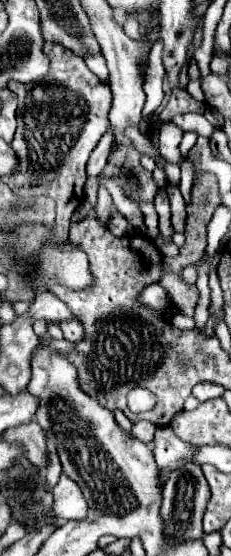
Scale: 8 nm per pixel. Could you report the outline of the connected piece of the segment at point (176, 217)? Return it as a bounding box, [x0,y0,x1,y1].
[168,186,184,232]

